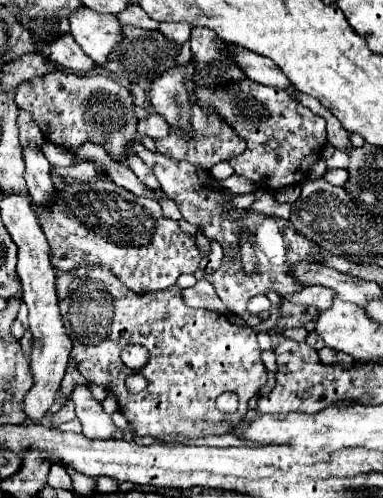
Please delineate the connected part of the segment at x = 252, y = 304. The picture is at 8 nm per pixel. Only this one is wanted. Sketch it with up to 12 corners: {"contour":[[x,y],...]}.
{"contour":[[255,295],[247,311],[257,315],[271,307],[265,295]]}

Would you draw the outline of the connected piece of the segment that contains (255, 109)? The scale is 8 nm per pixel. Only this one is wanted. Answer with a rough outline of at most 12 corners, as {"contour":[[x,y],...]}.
{"contour":[[251,79],[195,85],[247,141],[229,159],[265,191],[309,177],[323,117]]}

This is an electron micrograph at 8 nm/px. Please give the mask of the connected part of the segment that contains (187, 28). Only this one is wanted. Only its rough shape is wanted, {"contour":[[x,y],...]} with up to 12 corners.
{"contour":[[159,23],[159,31],[175,43],[185,43],[191,25]]}

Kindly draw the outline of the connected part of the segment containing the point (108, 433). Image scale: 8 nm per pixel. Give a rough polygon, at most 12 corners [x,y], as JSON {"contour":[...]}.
{"contour":[[75,387],[71,399],[83,435],[113,439],[111,415],[91,397],[87,387]]}

